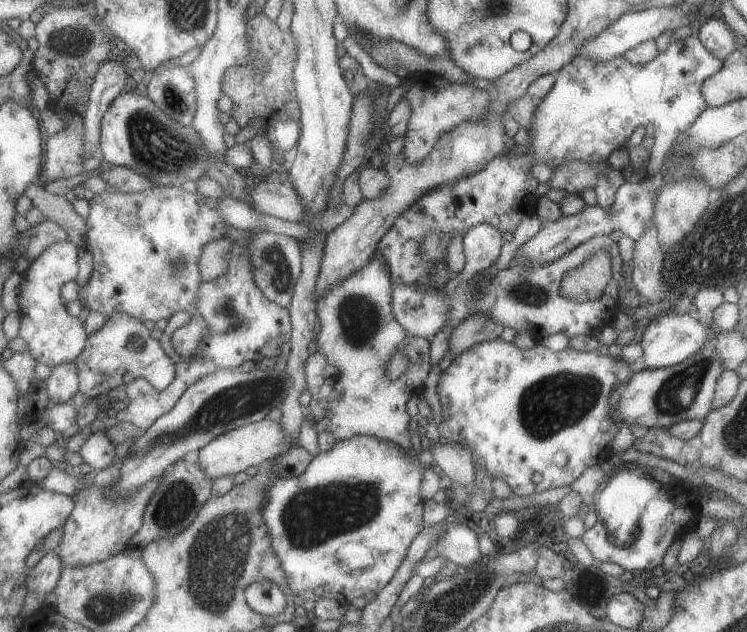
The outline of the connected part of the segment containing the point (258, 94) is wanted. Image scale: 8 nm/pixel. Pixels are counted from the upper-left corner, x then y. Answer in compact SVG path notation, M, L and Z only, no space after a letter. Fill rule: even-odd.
M261 12L255 15L253 20L249 19L249 38L251 38L251 46L253 46L252 53L267 58L267 60L269 60L269 70L261 75L254 74L253 67L240 65L227 68L227 72L225 72L225 76L223 76L221 92L233 99L233 110L230 112L231 117L235 119L241 128L247 126L253 118L263 118L263 120L267 122L267 125L277 120L291 120L291 118L300 121L302 112L297 94L297 84L295 84L295 69L297 61L299 60L299 48L292 29L281 30L276 21L274 22L269 16Z

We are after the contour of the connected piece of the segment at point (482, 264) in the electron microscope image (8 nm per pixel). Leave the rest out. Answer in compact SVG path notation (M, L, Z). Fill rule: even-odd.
M478 224L467 232L462 240L467 259L463 271L465 282L468 283L477 273L491 268L499 260L502 244L501 231L491 224Z

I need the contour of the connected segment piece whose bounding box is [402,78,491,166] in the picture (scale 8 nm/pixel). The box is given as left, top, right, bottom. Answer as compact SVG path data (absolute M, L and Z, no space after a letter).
M441 78L439 86L435 82L435 86L421 89L419 82L413 82L413 86L409 86L404 97L411 102L412 116L408 133L404 136L402 154L407 158L407 162L413 166L423 164L431 156L431 152L435 150L443 132L453 130L463 122L483 120L489 112L489 106L491 106L486 86L462 85L449 82L445 78Z

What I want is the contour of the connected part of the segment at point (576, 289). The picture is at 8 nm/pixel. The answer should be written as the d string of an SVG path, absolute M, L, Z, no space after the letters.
M605 250L591 254L581 266L563 274L559 292L573 302L594 301L602 297L612 275L612 263Z

